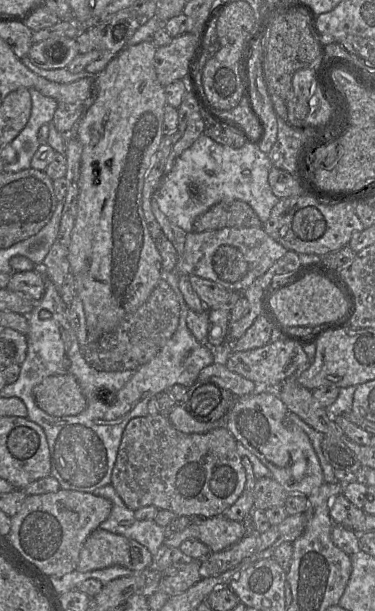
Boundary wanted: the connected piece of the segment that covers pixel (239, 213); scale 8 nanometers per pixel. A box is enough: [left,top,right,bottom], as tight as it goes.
[193,200,262,232]

